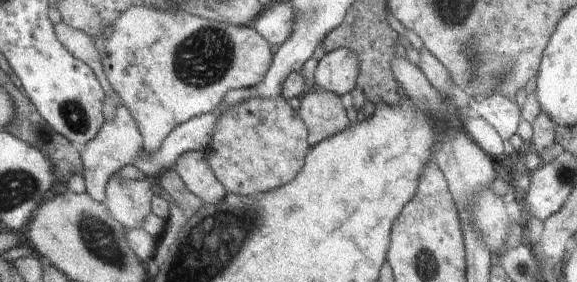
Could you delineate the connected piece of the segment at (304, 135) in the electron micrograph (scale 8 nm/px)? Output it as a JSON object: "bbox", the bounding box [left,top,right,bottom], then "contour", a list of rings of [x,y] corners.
{"bbox":[207,72,311,196],"contour":[[[300,72],[291,73],[284,82],[283,95],[276,99],[252,98],[242,100],[232,109],[228,109],[220,117],[212,143],[207,151],[212,167],[220,181],[228,188],[229,192],[250,196],[260,193],[260,191],[272,191],[276,187],[282,187],[298,177],[298,173],[305,166],[307,155],[309,154],[311,143],[310,131],[307,124],[302,119],[298,111],[290,107],[286,98],[301,98],[305,93],[306,81]]]}

